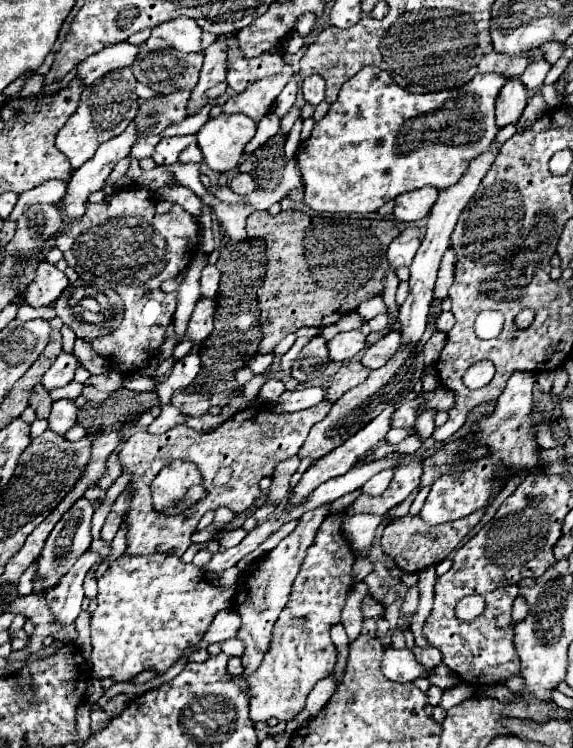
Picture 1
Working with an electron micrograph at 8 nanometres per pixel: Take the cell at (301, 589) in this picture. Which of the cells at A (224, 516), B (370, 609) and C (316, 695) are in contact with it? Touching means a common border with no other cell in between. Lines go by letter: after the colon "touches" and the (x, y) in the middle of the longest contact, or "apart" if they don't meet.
A: apart
B: apart
C: touches (308, 694)

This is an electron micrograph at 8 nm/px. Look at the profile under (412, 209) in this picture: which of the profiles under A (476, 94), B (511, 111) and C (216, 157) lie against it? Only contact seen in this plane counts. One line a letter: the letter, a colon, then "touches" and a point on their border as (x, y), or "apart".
A: touches (416, 188)
B: apart
C: apart

